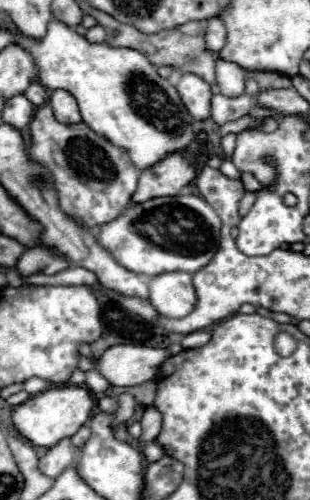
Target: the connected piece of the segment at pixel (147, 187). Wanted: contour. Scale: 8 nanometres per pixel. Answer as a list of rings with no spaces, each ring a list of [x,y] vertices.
[[[180,152],[166,156],[156,166],[144,170],[138,178],[138,190],[130,202],[148,202],[158,196],[176,196],[186,184],[190,184],[196,176],[192,158],[182,156]]]

